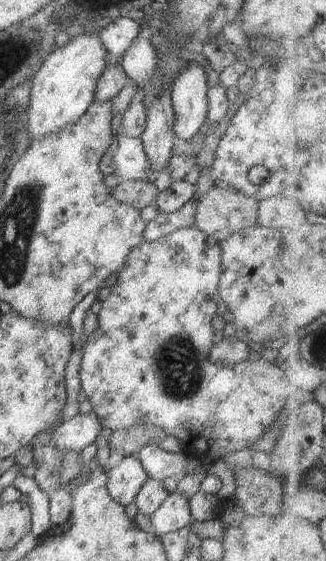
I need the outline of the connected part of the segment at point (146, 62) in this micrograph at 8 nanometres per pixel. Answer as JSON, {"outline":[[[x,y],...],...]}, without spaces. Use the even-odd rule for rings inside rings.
{"outline":[[[138,36],[119,60],[127,79],[132,79],[134,85],[142,90],[154,75],[158,57],[151,41]]]}

